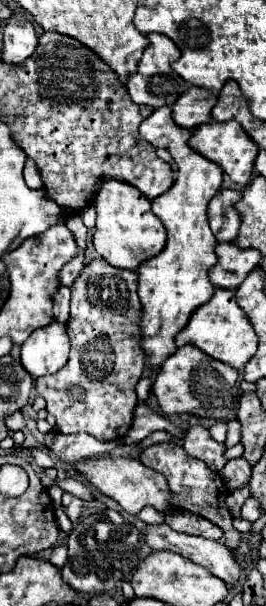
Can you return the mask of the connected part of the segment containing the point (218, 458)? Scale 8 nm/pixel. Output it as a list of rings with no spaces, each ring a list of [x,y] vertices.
[[[189,426],[185,432],[183,432],[183,438],[181,438],[183,446],[185,446],[185,452],[193,458],[199,458],[203,460],[209,468],[213,468],[215,472],[219,472],[223,466],[225,466],[225,458],[223,458],[223,450],[225,446],[215,442],[209,434],[207,428],[203,426]]]

